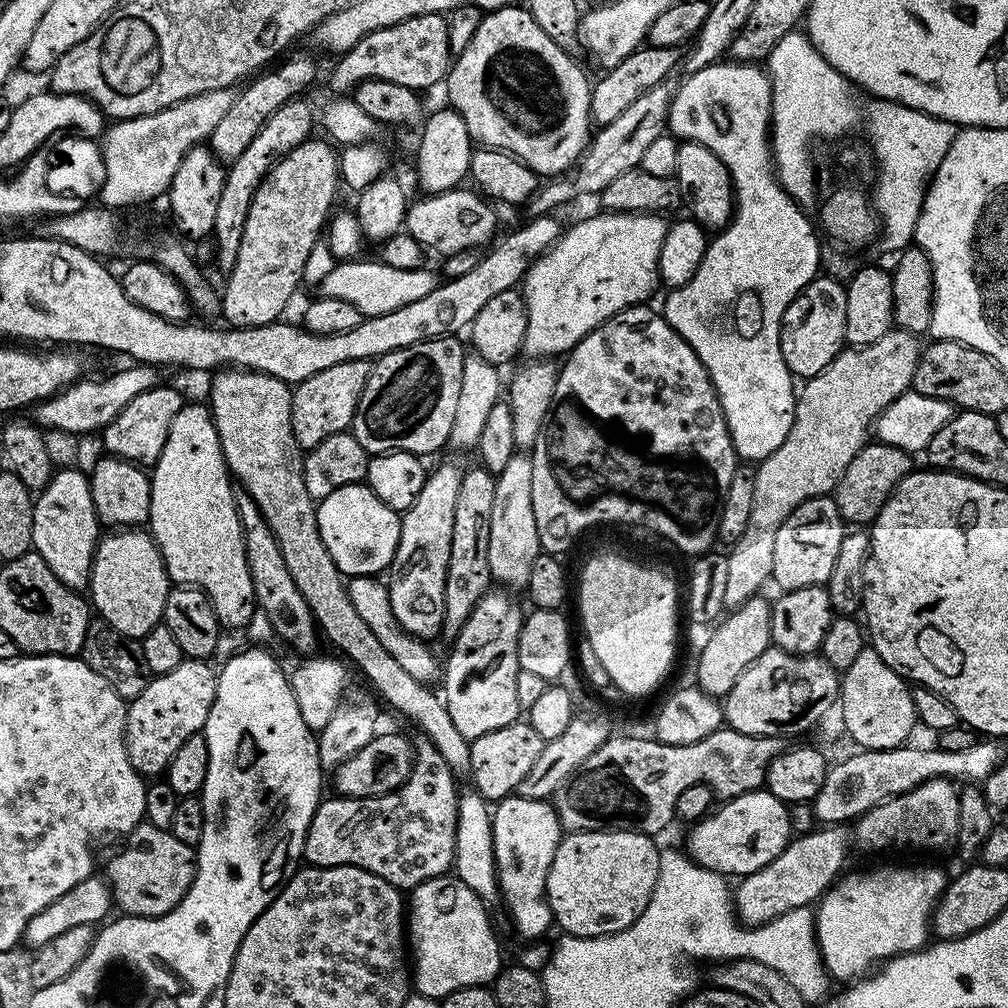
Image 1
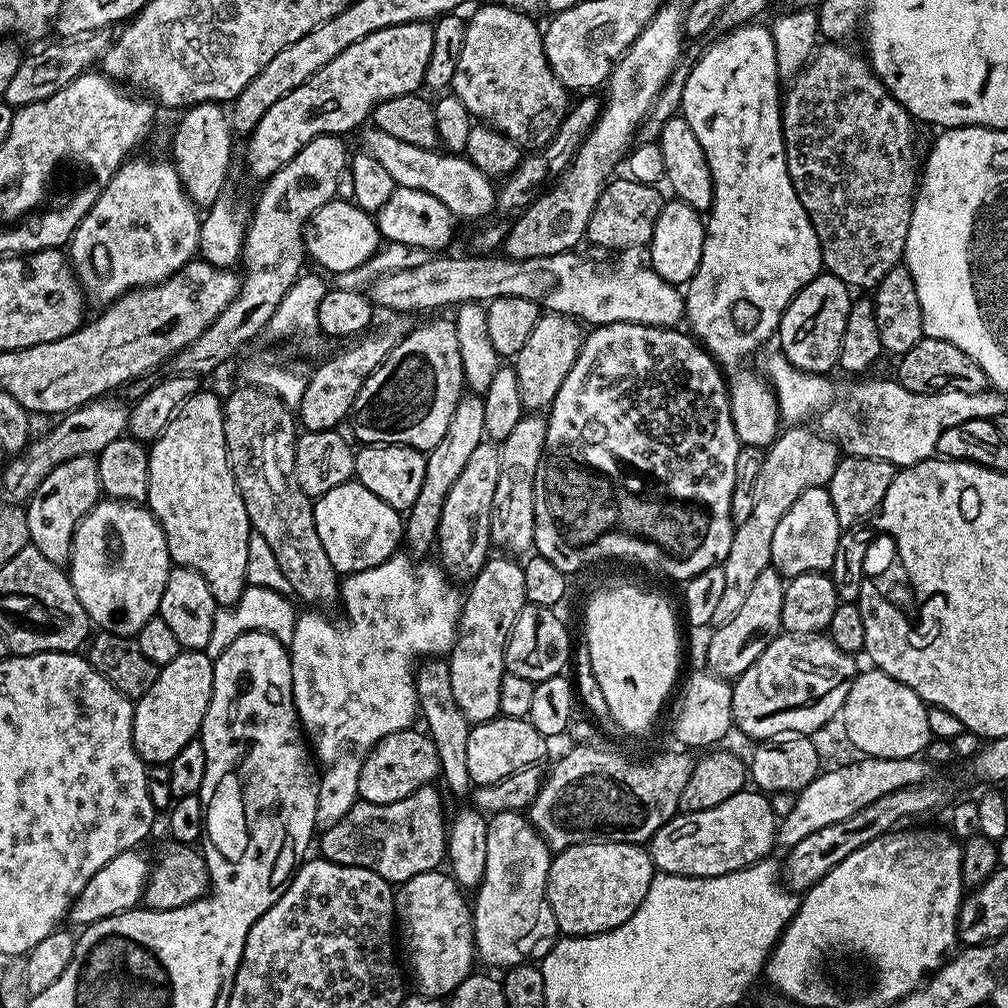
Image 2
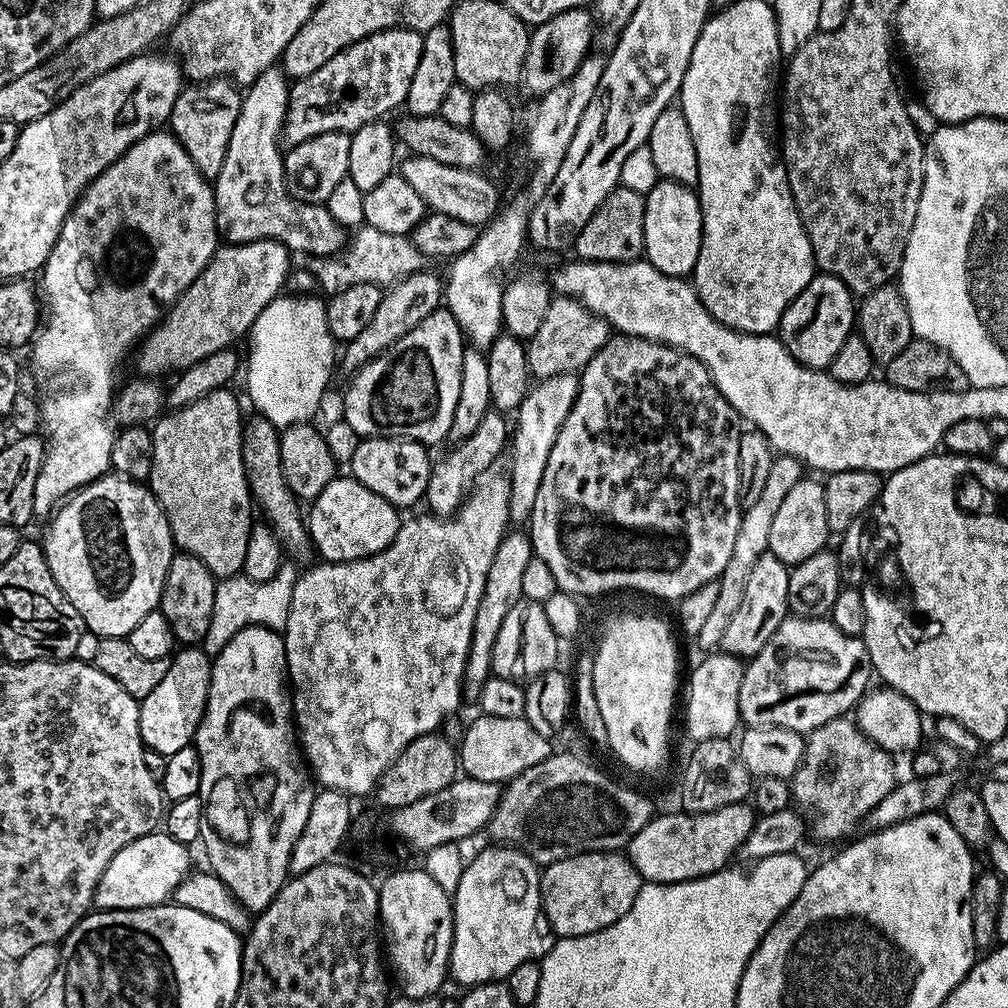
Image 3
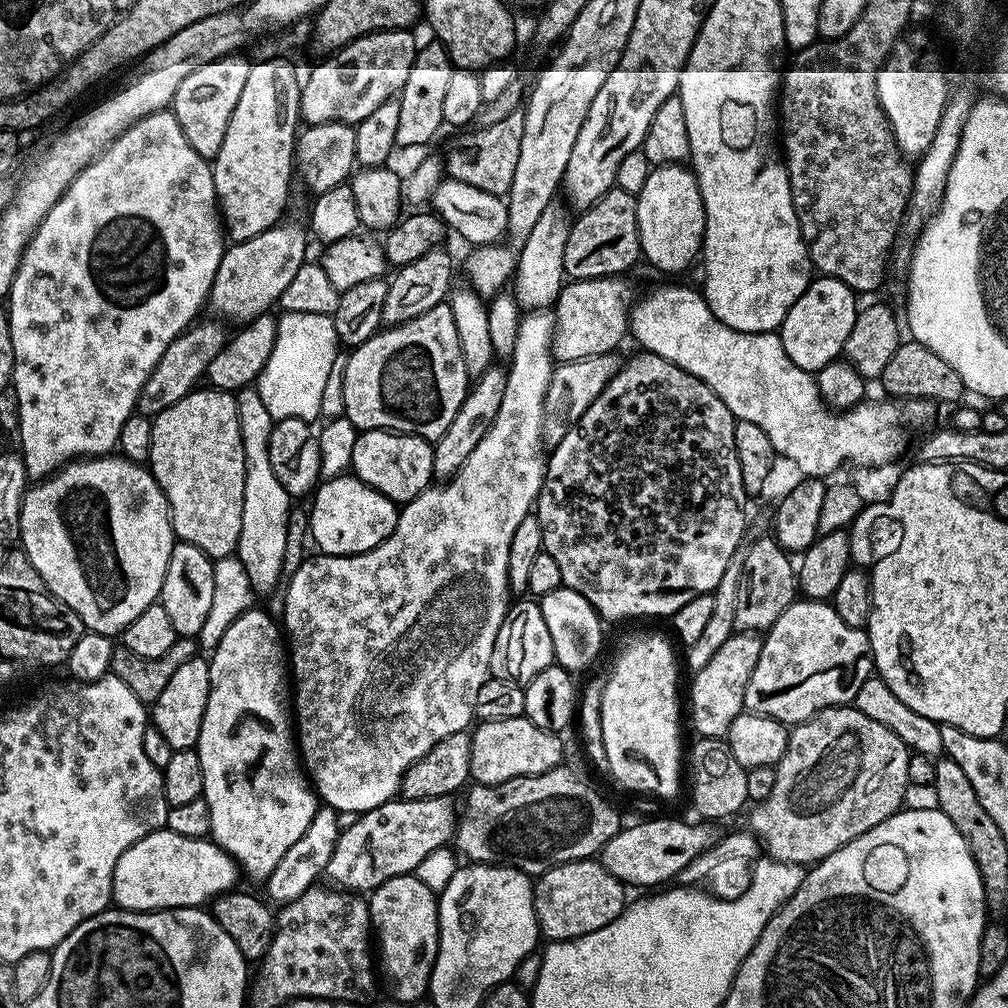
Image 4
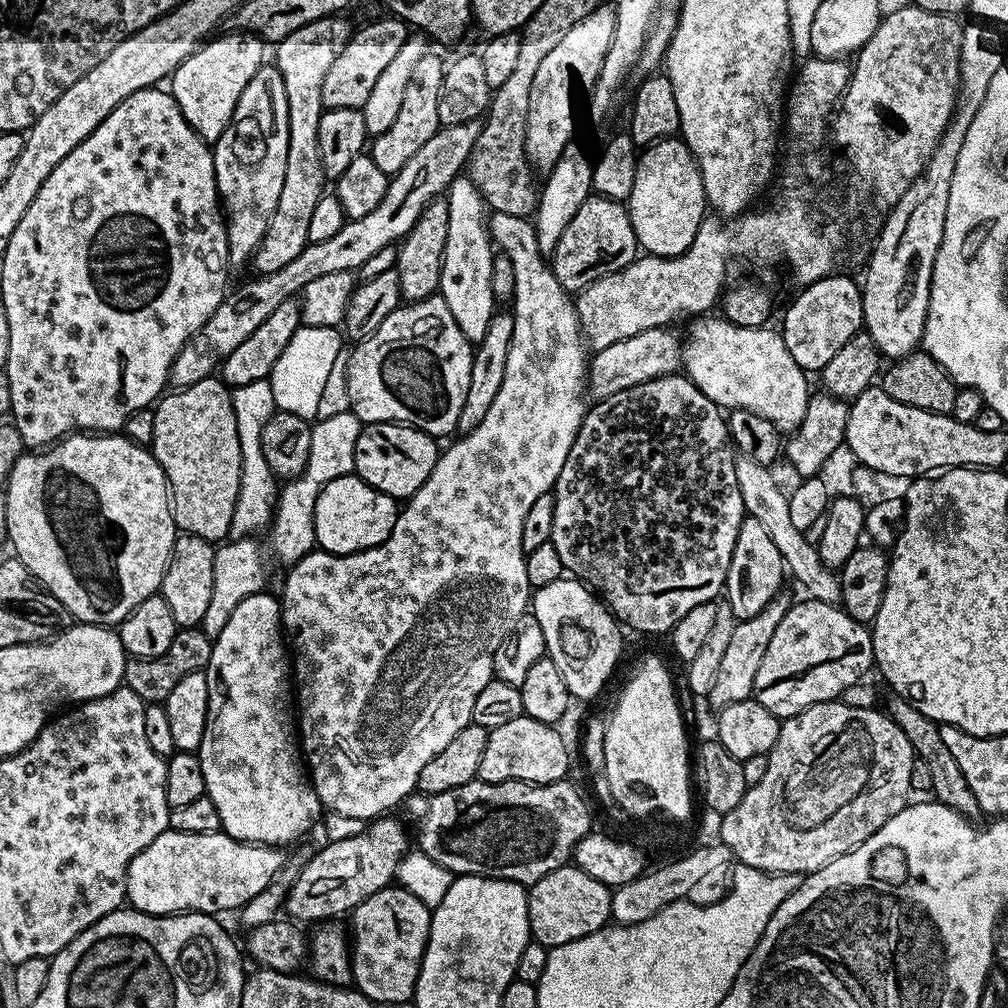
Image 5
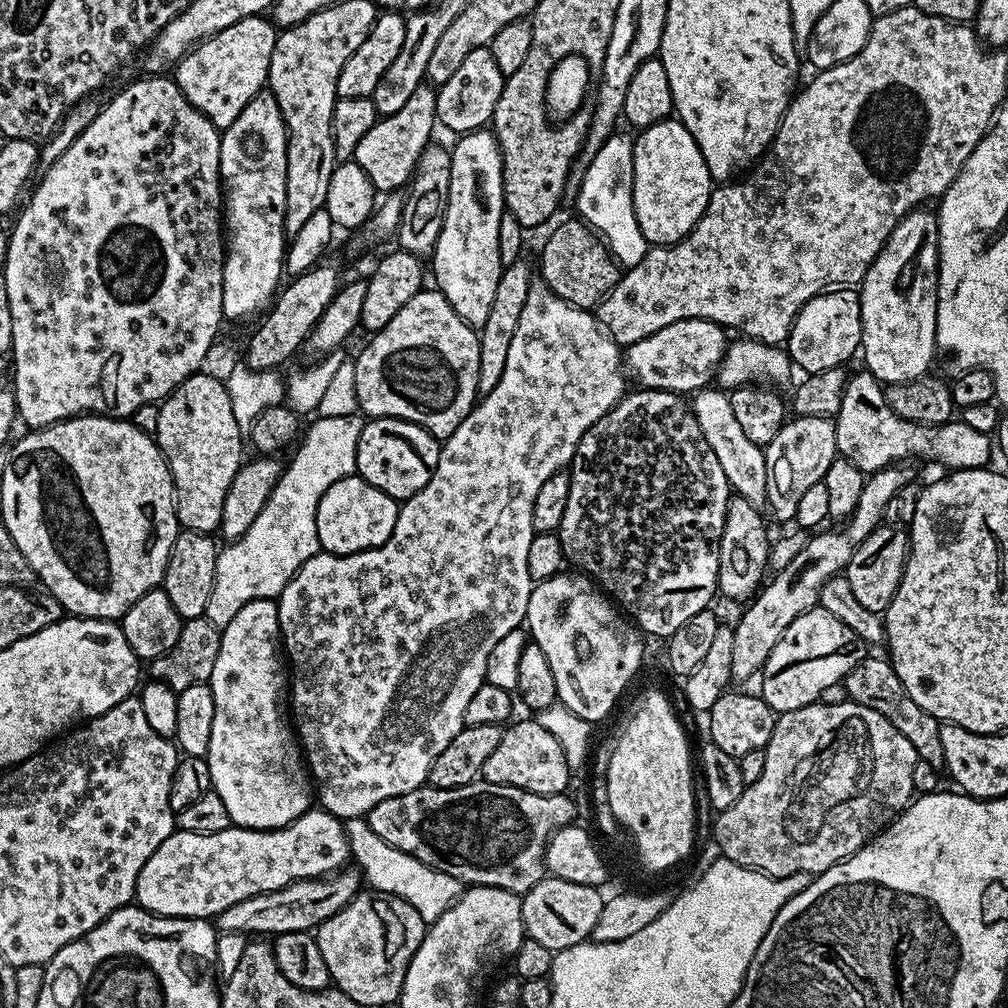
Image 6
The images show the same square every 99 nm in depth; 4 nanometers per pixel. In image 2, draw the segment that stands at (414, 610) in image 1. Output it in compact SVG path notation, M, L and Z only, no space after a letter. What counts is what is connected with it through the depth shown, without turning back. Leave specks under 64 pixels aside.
M461 395L458 406L454 410L454 418L450 418L450 426L446 434L442 434L442 442L438 442L438 446L434 446L426 453L428 457L426 478L422 482L422 490L418 490L418 498L414 498L414 506L406 513L404 526L406 544L413 548L411 549L413 553L424 552L428 547L436 544L436 527L442 514L442 502L450 492L450 486L454 486L458 474L462 474L470 454L474 454L474 450L478 450L478 446L485 443L486 417L482 414L483 405L483 395Z

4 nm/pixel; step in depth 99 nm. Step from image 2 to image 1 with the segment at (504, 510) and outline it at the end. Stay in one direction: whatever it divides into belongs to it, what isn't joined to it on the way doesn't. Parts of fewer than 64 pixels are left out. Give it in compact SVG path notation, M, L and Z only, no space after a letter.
M524 454L512 456L510 462L506 462L506 470L496 476L494 510L490 514L490 570L493 581L508 590L527 589L534 558L542 554L538 526L534 522L531 485L532 462Z

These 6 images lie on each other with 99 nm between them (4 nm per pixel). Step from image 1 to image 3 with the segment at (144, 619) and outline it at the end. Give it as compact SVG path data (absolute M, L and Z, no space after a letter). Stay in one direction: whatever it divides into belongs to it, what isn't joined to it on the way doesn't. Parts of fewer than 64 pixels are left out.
M115 474L100 476L94 482L87 484L86 487L79 488L78 491L73 492L52 513L47 524L48 529L44 532L42 547L44 549L44 557L50 568L50 574L54 574L54 582L58 582L62 594L66 594L66 598L70 598L74 610L78 610L78 614L82 614L87 631L94 632L101 638L106 636L122 636L126 638L130 634L130 630L134 630L134 626L138 626L138 622L142 622L142 618L146 618L146 614L157 611L160 595L166 582L166 570L170 566L174 555L174 545L168 519L162 510L162 506L156 501L156 496L153 494L151 487L145 486L141 481L130 480L127 476L118 476Z

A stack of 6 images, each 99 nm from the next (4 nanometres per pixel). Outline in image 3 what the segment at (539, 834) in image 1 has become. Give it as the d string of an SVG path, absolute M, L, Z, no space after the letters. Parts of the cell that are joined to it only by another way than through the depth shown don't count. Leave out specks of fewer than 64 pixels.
M491 846L492 848L484 848L476 857L469 859L462 870L462 882L458 882L458 890L451 893L452 913L454 914L454 942L450 952L450 962L448 963L448 971L451 979L457 980L458 983L464 984L465 989L470 989L476 984L485 984L491 980L503 981L510 974L510 970L514 970L514 966L522 966L522 962L527 960L539 961L549 950L552 949L554 943L551 935L543 936L540 933L540 924L542 928L542 909L540 907L540 873L541 869L537 864L528 857L520 848L511 846Z

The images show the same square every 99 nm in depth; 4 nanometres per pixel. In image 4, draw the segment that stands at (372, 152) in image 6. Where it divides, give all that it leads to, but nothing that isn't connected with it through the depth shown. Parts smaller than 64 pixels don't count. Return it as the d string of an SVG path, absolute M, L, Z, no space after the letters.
M431 42L417 51L414 62L410 66L410 78L406 78L403 88L398 93L400 109L398 110L397 145L403 148L416 148L436 136L436 131L442 128L442 101L446 95L450 74L454 67L444 45Z

